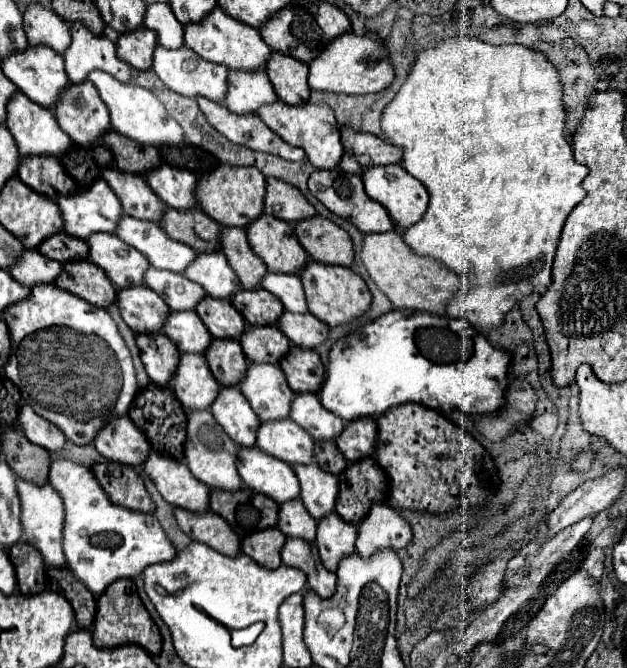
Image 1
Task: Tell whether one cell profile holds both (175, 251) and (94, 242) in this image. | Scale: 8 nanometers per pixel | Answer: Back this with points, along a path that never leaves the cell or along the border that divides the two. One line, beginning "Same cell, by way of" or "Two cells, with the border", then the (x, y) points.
Two cells, with the border (115, 234), (124, 243), (130, 245), (130, 247), (135, 247), (146, 257), (151, 266)

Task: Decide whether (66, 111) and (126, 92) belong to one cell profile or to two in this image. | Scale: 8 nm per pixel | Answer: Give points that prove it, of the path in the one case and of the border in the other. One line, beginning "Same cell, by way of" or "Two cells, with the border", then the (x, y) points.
Two cells, with the border (88, 78), (94, 83), (95, 90), (98, 90), (102, 101), (107, 105), (111, 130)

